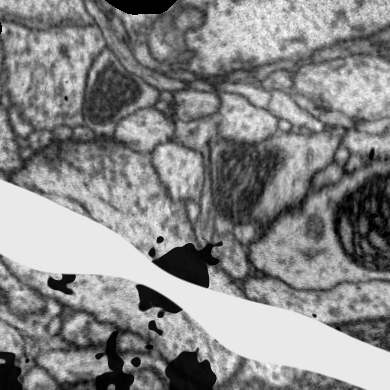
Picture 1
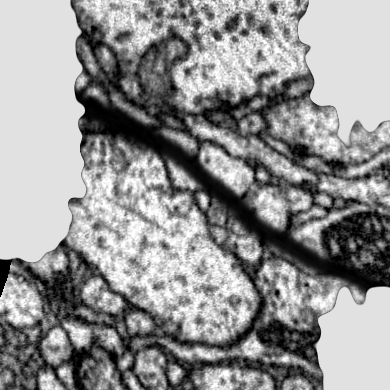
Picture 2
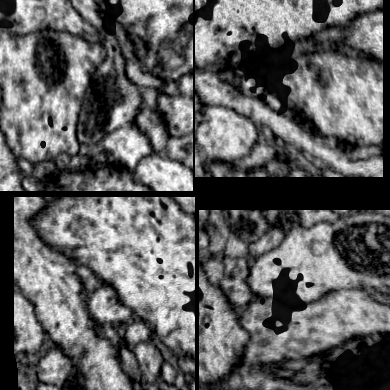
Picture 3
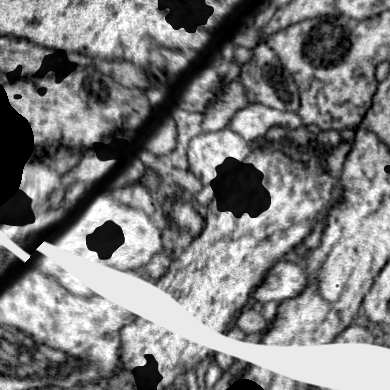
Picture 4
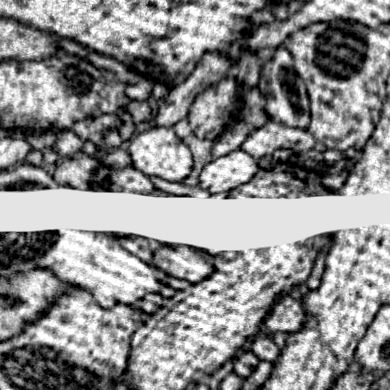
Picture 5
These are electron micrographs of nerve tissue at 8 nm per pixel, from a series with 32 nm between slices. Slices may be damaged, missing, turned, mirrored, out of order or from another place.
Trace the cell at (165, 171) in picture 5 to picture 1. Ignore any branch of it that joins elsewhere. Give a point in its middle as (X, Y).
(244, 123)

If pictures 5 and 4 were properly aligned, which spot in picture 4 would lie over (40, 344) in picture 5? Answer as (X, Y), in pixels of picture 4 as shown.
(10, 324)

